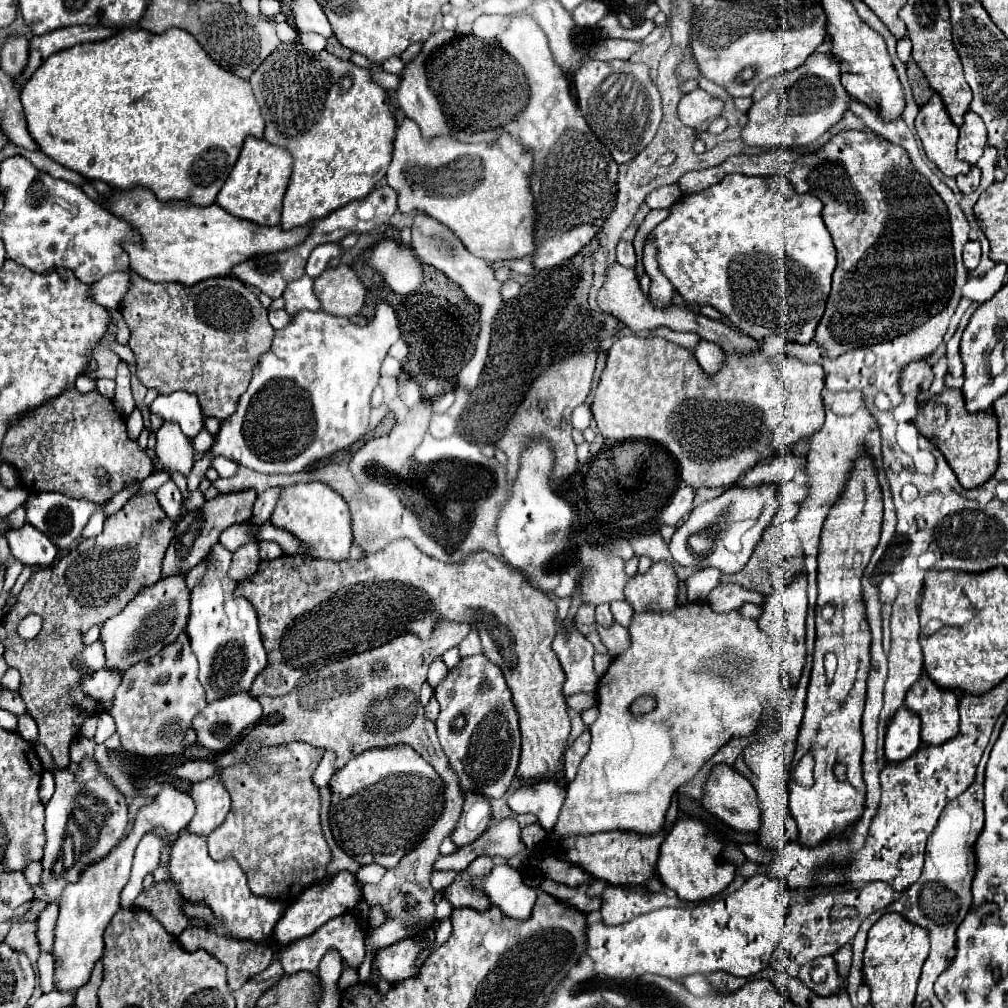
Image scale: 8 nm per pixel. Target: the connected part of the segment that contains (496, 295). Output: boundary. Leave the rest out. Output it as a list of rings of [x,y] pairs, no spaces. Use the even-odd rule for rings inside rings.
[[[414,213],[414,219],[412,219],[412,243],[410,247],[414,249],[414,253],[428,265],[432,265],[434,269],[442,271],[448,279],[452,279],[456,285],[462,287],[466,299],[476,305],[478,313],[480,313],[480,333],[476,341],[476,347],[478,347],[478,353],[476,353],[476,361],[484,361],[484,367],[488,359],[488,351],[490,348],[491,332],[493,330],[494,319],[500,311],[500,307],[504,305],[504,299],[500,295],[500,289],[502,289],[502,283],[496,281],[496,275],[494,275],[494,267],[490,263],[486,263],[484,259],[480,257],[474,257],[468,249],[464,249],[462,241],[446,227],[442,225],[440,221],[432,219],[430,215],[426,213]]]

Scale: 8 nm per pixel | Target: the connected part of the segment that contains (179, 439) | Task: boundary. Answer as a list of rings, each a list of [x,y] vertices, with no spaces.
[[[164,423],[162,429],[156,433],[156,447],[154,457],[156,463],[152,463],[152,475],[162,469],[178,471],[184,477],[190,475],[194,465],[194,445],[192,441],[182,433],[182,429],[176,423]]]

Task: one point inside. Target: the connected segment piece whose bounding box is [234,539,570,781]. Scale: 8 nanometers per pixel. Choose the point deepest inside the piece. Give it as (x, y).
(310, 613)

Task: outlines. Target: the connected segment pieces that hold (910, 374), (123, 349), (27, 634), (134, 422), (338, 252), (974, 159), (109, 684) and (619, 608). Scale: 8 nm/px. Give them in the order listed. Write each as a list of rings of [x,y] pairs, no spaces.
[[[914,361],[914,365],[906,367],[906,373],[900,377],[900,389],[904,395],[908,393],[926,393],[934,381],[932,367],[926,361]]]
[[[115,342],[110,347],[122,360],[129,364],[136,364],[136,357],[128,345],[120,345]]]
[[[30,614],[20,622],[17,632],[19,636],[24,639],[32,639],[40,632],[41,627],[41,617],[35,614]]]
[[[134,409],[134,411],[130,413],[130,417],[126,419],[126,427],[128,427],[130,437],[138,439],[138,435],[140,435],[140,431],[142,431],[142,427],[144,427],[144,421],[142,421],[142,413],[140,413],[140,409]]]
[[[326,243],[326,245],[318,245],[310,257],[308,257],[308,265],[306,265],[306,275],[316,279],[322,275],[322,271],[326,269],[326,265],[332,261],[332,259],[342,259],[344,257],[344,249],[340,243]]]
[[[968,111],[964,115],[964,123],[960,125],[960,137],[958,137],[958,157],[962,161],[968,161],[970,165],[976,165],[982,157],[986,147],[986,127],[982,125],[982,119]]]
[[[102,667],[102,669],[98,669],[92,677],[88,677],[88,679],[84,681],[84,689],[86,689],[88,695],[92,695],[96,701],[106,703],[106,701],[112,701],[112,699],[114,699],[114,693],[116,693],[116,689],[120,687],[120,683],[122,683],[122,671],[120,671],[120,669]]]
[[[612,601],[610,607],[612,607],[612,615],[614,615],[616,623],[622,627],[630,627],[630,621],[634,617],[634,609],[626,601]]]

